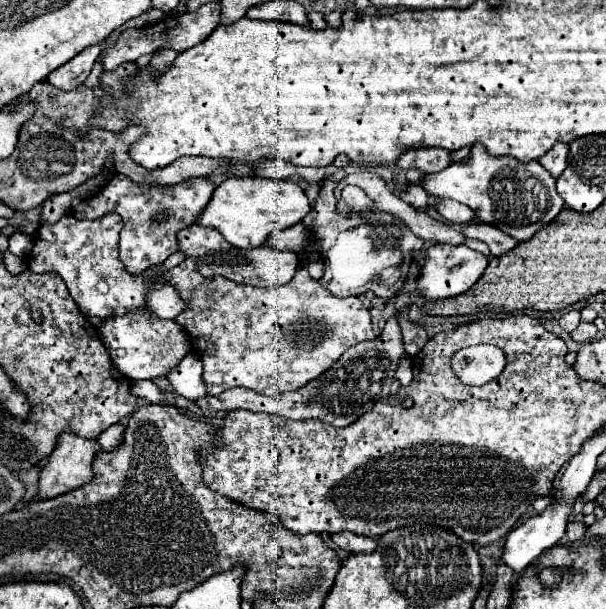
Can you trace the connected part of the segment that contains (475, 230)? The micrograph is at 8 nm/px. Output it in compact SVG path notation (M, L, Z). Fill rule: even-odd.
M474 221L470 225L466 225L462 229L462 233L468 237L468 239L478 239L478 241L484 241L492 255L498 257L502 253L508 253L510 249L514 249L518 245L518 241L514 241L510 235L502 233L500 229L496 229L494 225L486 225L486 223L480 223L480 221Z

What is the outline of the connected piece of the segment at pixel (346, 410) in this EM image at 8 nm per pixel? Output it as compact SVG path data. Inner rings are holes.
M392 317L386 323L380 337L376 337L372 341L362 341L362 343L346 349L346 353L340 357L340 361L336 361L326 373L322 373L320 377L316 377L314 381L310 381L308 385L304 385L298 391L266 397L266 395L258 395L254 391L238 387L238 389L224 391L216 397L206 395L206 397L198 399L196 405L202 411L208 409L212 413L214 411L248 409L248 411L264 411L264 413L286 417L286 419L320 419L334 427L346 427L346 425L352 425L360 415L370 411L374 407L374 403L378 403L382 397L390 395L390 385L394 381L398 361L404 355L406 355L406 351L402 347L400 325L398 325L396 317Z

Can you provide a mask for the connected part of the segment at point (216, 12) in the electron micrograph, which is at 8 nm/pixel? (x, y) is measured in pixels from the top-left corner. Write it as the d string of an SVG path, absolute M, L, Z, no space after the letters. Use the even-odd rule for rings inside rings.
M206 3L202 7L198 7L194 13L184 13L180 17L166 17L156 25L150 27L142 27L142 29L126 29L124 33L120 33L120 37L116 39L116 43L112 47L108 47L106 43L102 43L102 67L104 69L116 69L120 63L126 61L136 61L140 55L144 53L154 53L160 49L174 49L178 53L202 43L216 27L218 27L218 19L220 19L220 5L218 3Z

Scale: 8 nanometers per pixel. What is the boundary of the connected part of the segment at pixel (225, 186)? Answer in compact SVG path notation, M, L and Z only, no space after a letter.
M228 177L214 189L210 203L198 217L198 225L216 229L230 245L252 249L264 245L270 233L300 223L310 213L310 209L312 205L308 197L294 181L278 181L270 177Z

